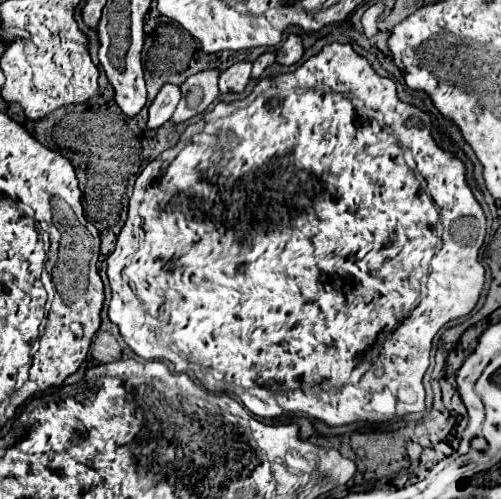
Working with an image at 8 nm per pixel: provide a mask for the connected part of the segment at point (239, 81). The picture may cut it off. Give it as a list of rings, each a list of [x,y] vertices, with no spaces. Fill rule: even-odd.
[[[237,62],[219,76],[219,92],[243,92],[251,78],[251,62]]]

